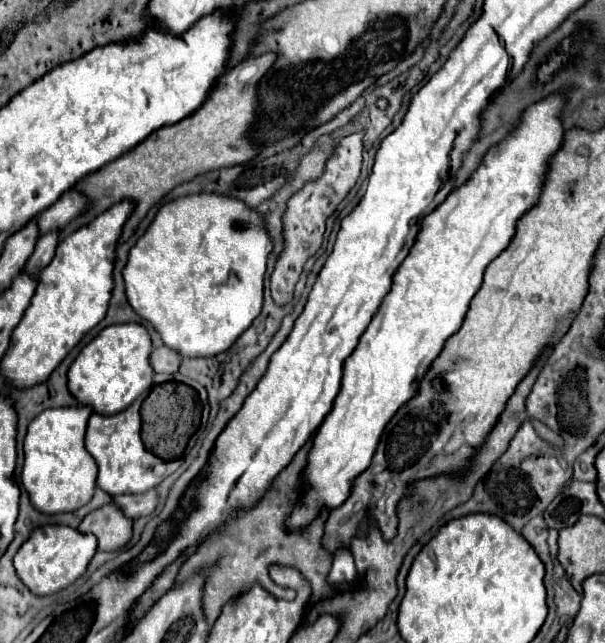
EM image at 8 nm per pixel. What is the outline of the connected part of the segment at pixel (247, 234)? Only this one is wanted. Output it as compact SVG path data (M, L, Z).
M219 193L179 197L159 209L145 235L129 251L129 263L123 271L129 305L151 321L165 345L177 349L181 357L217 355L227 351L261 313L265 269L271 251L273 243L263 215L245 201Z

